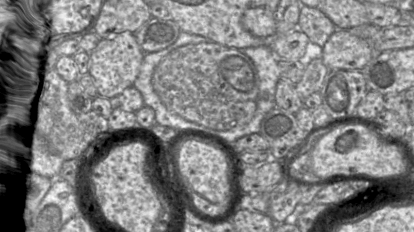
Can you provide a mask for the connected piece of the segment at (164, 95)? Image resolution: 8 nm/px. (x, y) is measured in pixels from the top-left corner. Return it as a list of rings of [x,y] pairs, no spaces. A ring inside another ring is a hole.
[[[214,42],[185,45],[172,51],[154,69],[152,85],[169,110],[217,131],[249,123],[255,114],[259,94],[257,69],[243,49]]]

